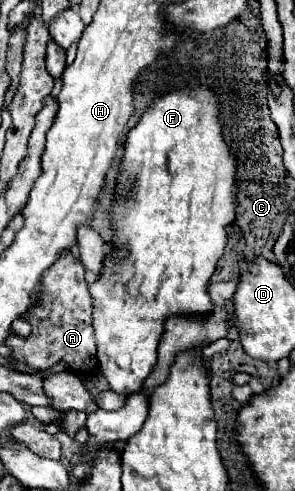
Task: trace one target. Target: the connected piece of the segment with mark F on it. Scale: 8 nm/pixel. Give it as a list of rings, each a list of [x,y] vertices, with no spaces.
[[[189,88],[169,92],[167,96],[157,98],[151,108],[141,116],[139,124],[127,134],[125,142],[125,156],[121,160],[121,170],[119,170],[119,180],[115,188],[115,206],[113,206],[113,224],[115,224],[115,236],[111,242],[111,248],[107,252],[105,266],[101,270],[101,276],[97,282],[89,288],[93,300],[97,302],[99,308],[93,308],[93,328],[95,328],[95,338],[97,338],[97,362],[101,372],[111,384],[111,390],[117,394],[133,394],[141,388],[143,380],[149,376],[155,360],[157,360],[157,344],[163,334],[163,322],[169,316],[175,314],[205,314],[211,312],[213,304],[207,294],[207,282],[211,274],[215,272],[215,264],[221,258],[225,244],[227,244],[227,232],[225,226],[233,222],[235,218],[235,158],[229,152],[227,144],[221,138],[221,122],[219,122],[219,108],[215,96],[205,90],[205,88],[195,88],[195,96],[189,96]]]

